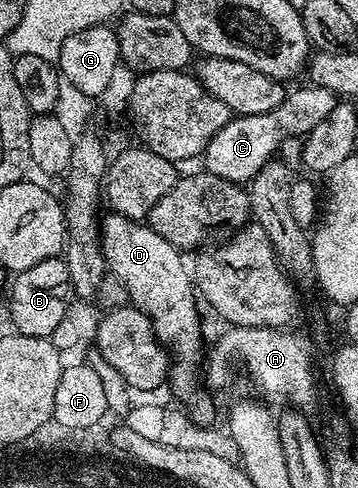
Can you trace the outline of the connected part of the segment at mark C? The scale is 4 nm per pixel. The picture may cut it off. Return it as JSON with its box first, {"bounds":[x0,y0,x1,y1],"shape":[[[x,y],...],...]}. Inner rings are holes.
{"bounds":[204,85,340,184],"shape":[[[304,85],[291,90],[276,109],[259,115],[239,115],[231,121],[206,146],[204,160],[205,170],[211,175],[219,175],[232,183],[249,184],[264,165],[279,154],[288,137],[302,137],[324,121],[340,102],[339,96],[326,88]]]}

